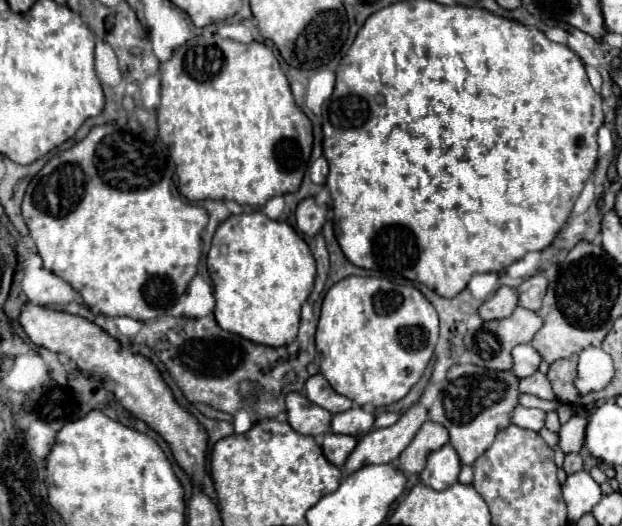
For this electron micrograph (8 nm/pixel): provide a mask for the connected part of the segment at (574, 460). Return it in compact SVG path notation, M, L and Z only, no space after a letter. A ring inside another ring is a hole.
M566 454L566 460L564 460L564 472L566 474L574 474L574 472L580 472L582 470L582 458L580 454Z

